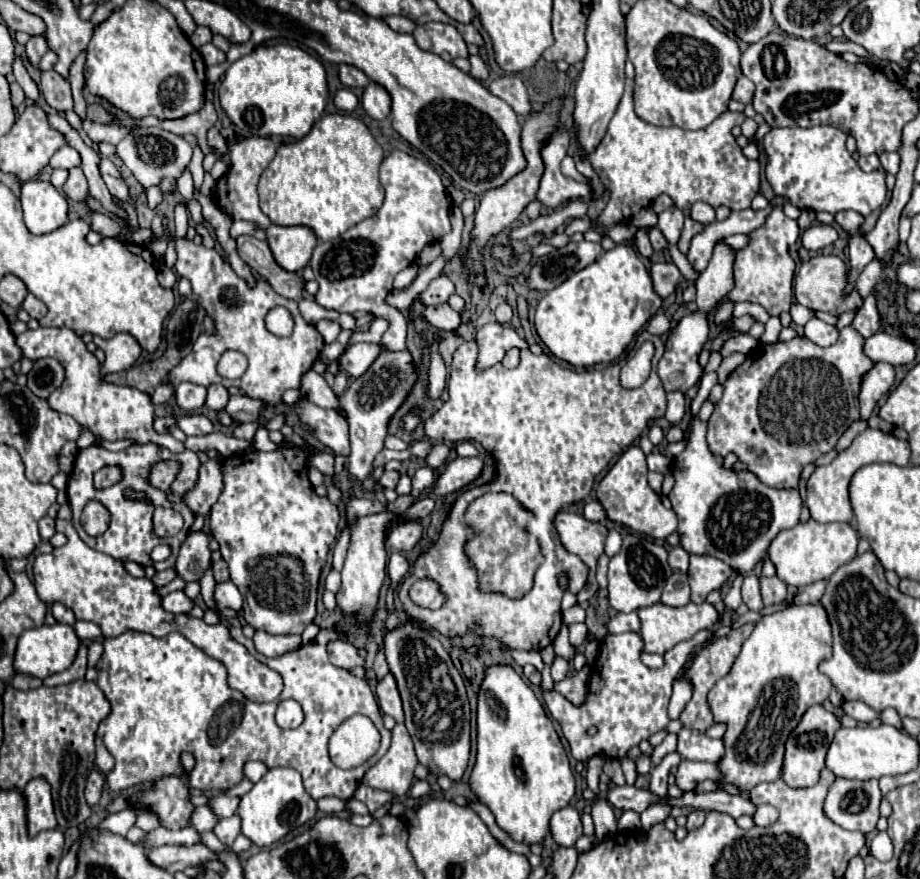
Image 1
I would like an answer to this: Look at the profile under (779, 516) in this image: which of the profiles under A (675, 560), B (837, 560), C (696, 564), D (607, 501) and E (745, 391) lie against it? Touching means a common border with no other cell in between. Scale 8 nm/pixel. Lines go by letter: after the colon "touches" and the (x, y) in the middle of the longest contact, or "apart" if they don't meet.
A: touches (685, 549)
B: touches (777, 534)
C: touches (715, 558)
D: touches (676, 517)
E: touches (767, 484)

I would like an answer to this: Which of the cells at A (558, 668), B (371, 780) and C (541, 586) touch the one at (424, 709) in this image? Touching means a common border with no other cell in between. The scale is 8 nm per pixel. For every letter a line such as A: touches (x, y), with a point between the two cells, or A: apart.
A: apart
B: touches (412, 743)
C: touches (417, 622)

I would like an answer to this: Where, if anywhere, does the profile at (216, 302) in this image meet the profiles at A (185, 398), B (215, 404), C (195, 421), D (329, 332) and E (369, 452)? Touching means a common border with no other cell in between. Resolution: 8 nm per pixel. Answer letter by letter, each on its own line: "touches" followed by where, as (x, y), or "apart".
A: touches (192, 382)
B: touches (218, 383)
C: apart
D: touches (320, 334)
E: touches (303, 375)

